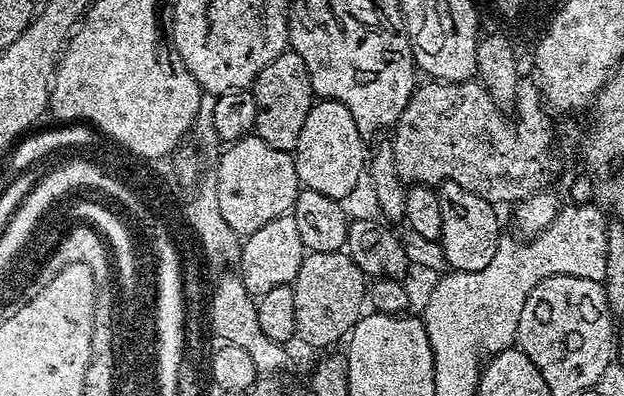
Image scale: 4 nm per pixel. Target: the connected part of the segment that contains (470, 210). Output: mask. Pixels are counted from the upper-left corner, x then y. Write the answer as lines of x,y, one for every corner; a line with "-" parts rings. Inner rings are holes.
445,180
437,188
441,202
441,243
447,268
456,272
472,272
481,270
493,262
493,254
497,254
499,237
499,216
496,205
485,198
477,198
471,188
457,186
457,182

